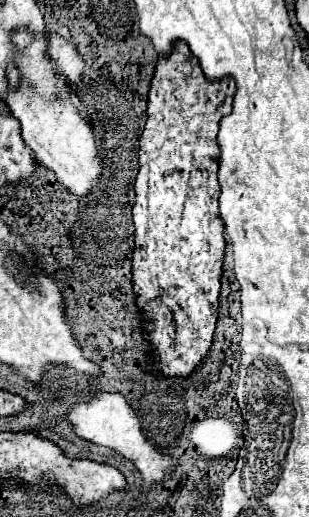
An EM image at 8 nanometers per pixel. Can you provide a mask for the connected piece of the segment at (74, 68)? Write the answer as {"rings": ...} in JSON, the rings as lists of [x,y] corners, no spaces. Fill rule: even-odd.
{"rings":[[[49,34],[49,56],[55,60],[57,70],[65,76],[69,84],[75,84],[81,80],[83,60],[71,42],[59,40],[59,36]]]}

